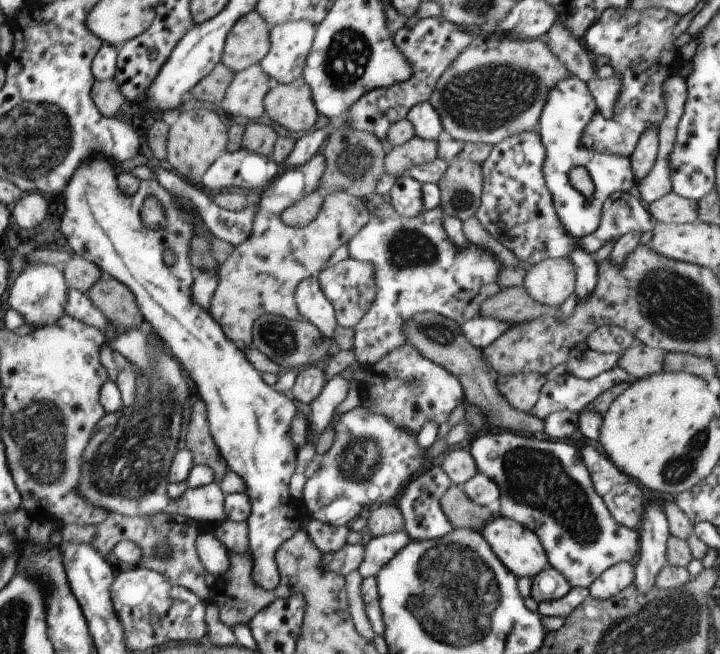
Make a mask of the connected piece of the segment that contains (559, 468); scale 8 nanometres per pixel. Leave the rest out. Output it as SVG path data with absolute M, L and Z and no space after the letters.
M486 429L480 434L473 436L465 444L469 455L473 458L475 462L477 471L482 473L487 478L491 478L497 488L499 488L499 500L496 505L497 514L514 522L525 526L527 529L533 530L538 536L538 540L541 542L542 547L545 549L547 562L550 568L553 568L556 572L559 572L567 580L567 584L572 588L588 588L607 568L613 566L613 564L618 564L619 562L634 562L635 557L638 555L640 550L640 537L636 529L629 529L623 526L619 526L615 523L615 520L611 518L611 514L607 511L605 504L603 504L601 498L595 494L591 480L589 479L589 472L587 472L586 465L583 464L583 460L579 458L579 450L563 440L541 440L535 438L532 435L522 435L519 433L513 433L510 430L492 430Z

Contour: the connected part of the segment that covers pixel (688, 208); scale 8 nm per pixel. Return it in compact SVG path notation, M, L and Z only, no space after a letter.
M670 191L666 196L646 206L656 223L686 224L696 221L697 203Z

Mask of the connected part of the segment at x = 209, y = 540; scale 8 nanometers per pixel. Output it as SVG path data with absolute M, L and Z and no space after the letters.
M199 531L195 550L206 575L217 578L226 572L229 566L229 553L216 541L212 531L209 534Z

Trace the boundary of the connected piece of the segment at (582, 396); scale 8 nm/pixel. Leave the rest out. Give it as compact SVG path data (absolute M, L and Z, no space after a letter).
M617 365L591 379L579 379L571 373L564 373L555 380L546 381L538 403L531 408L530 414L541 421L545 416L551 415L551 412L561 410L579 414L609 388L630 383L632 380L630 374Z

